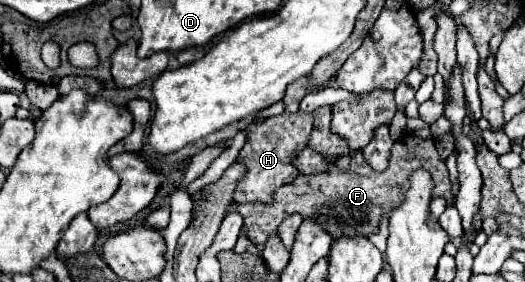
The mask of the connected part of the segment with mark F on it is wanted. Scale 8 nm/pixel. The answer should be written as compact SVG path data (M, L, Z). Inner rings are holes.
M407 135L403 141L397 141L391 151L389 167L383 173L373 171L361 153L351 155L349 169L339 169L337 165L329 165L327 171L317 175L299 175L293 183L281 187L273 195L273 203L235 203L233 207L227 207L227 213L239 213L243 217L243 227L247 229L247 239L251 243L265 243L273 231L277 231L279 223L291 215L301 213L305 219L317 219L317 223L323 223L323 227L333 235L333 239L339 239L343 235L347 237L369 237L377 231L381 215L389 215L389 211L401 203L407 187L409 187L409 175L413 169L427 169L435 181L433 197L441 195L451 203L451 181L445 163L437 155L435 141L425 143L423 139L417 139L413 135Z

